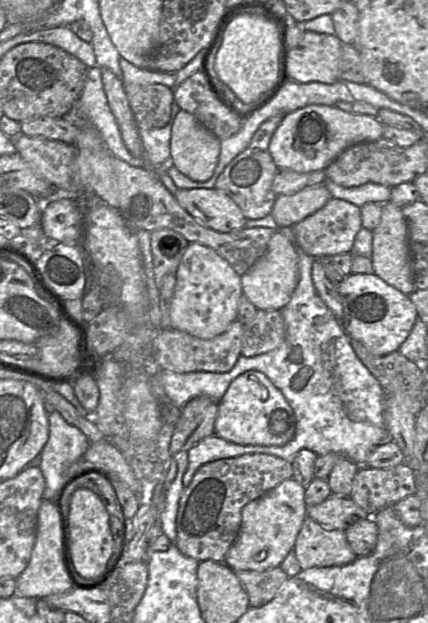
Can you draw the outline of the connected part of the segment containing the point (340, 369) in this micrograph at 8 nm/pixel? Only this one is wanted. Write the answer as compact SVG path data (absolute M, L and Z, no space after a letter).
M294 244L294 248L298 255L300 278L291 300L280 310L286 324L286 338L278 348L254 357L241 355L234 367L226 373L197 371L180 374L161 370L154 378L169 401L175 407L182 409L185 404L198 396L207 396L219 404L236 377L249 370L260 371L282 392L296 418L293 439L283 446L262 448L262 453L271 454L292 463L302 449L311 450L318 456L334 452L349 458L359 466L364 466L373 449L390 441L384 418L386 392L377 378L359 359L348 335L318 295L312 280L314 263L312 256L306 254L299 244Z

